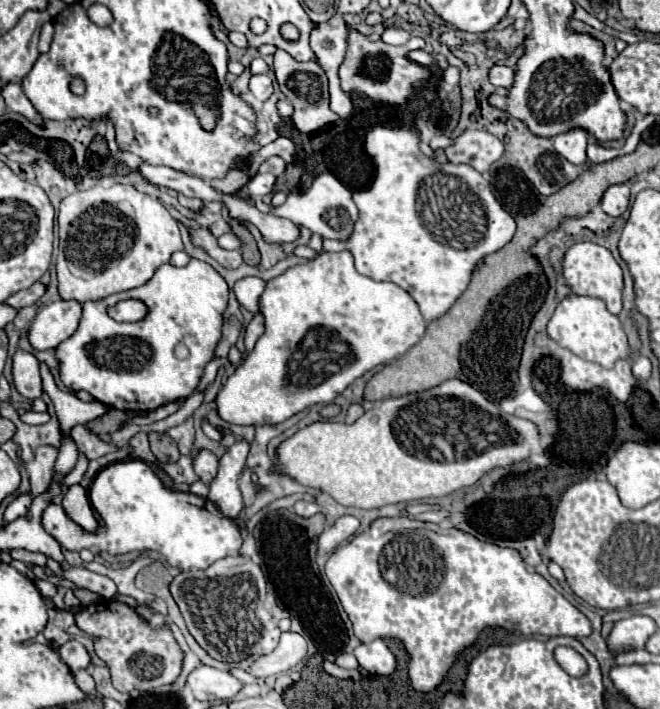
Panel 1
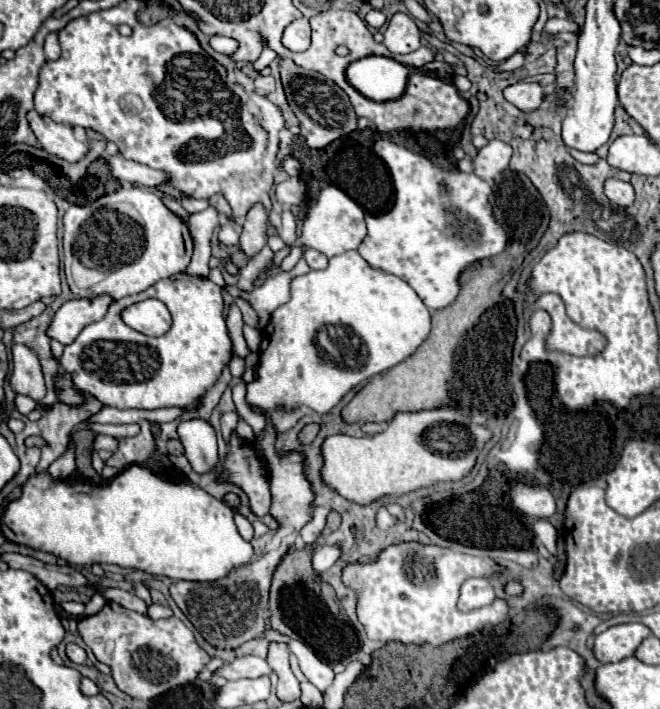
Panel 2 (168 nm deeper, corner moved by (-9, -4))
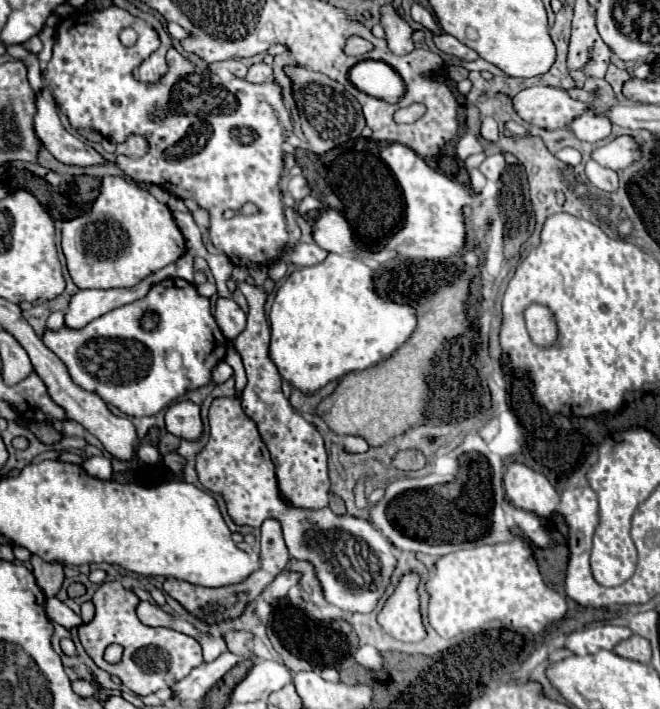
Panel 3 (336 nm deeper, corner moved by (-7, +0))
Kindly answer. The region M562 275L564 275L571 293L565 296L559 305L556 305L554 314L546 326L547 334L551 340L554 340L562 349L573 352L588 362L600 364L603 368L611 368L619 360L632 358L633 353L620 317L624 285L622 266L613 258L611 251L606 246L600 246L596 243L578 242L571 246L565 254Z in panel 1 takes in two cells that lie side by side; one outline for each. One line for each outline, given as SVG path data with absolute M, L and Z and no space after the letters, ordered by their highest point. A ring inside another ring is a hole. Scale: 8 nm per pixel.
M578 242L567 250L562 272L566 284L574 294L596 297L604 301L609 312L620 315L622 312L622 289L624 278L620 266L606 246L592 242Z
M571 292L559 302L559 305L556 305L552 315L546 331L551 340L562 349L573 352L588 362L600 364L603 368L611 368L619 360L632 358L633 353L622 318L609 312L601 299Z

